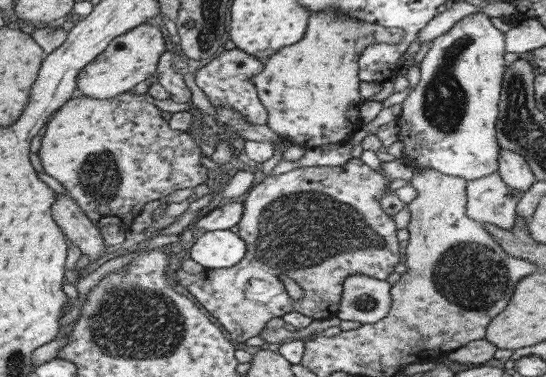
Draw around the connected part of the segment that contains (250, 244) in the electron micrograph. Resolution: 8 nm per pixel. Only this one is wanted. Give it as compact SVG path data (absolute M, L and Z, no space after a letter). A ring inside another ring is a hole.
M359 158L339 167L303 167L266 177L244 195L241 203L243 209L237 223L237 235L245 242L245 255L228 268L204 269L199 274L175 270L173 279L177 285L187 289L187 293L191 293L238 343L258 335L272 317L281 317L290 311L298 311L312 320L335 317L342 283L348 275L360 273L384 280L393 273L393 267L400 260L396 238L398 230L392 217L381 209L380 201L387 193L387 181ZM282 276L293 280L303 290L303 295L297 300L287 296Z

